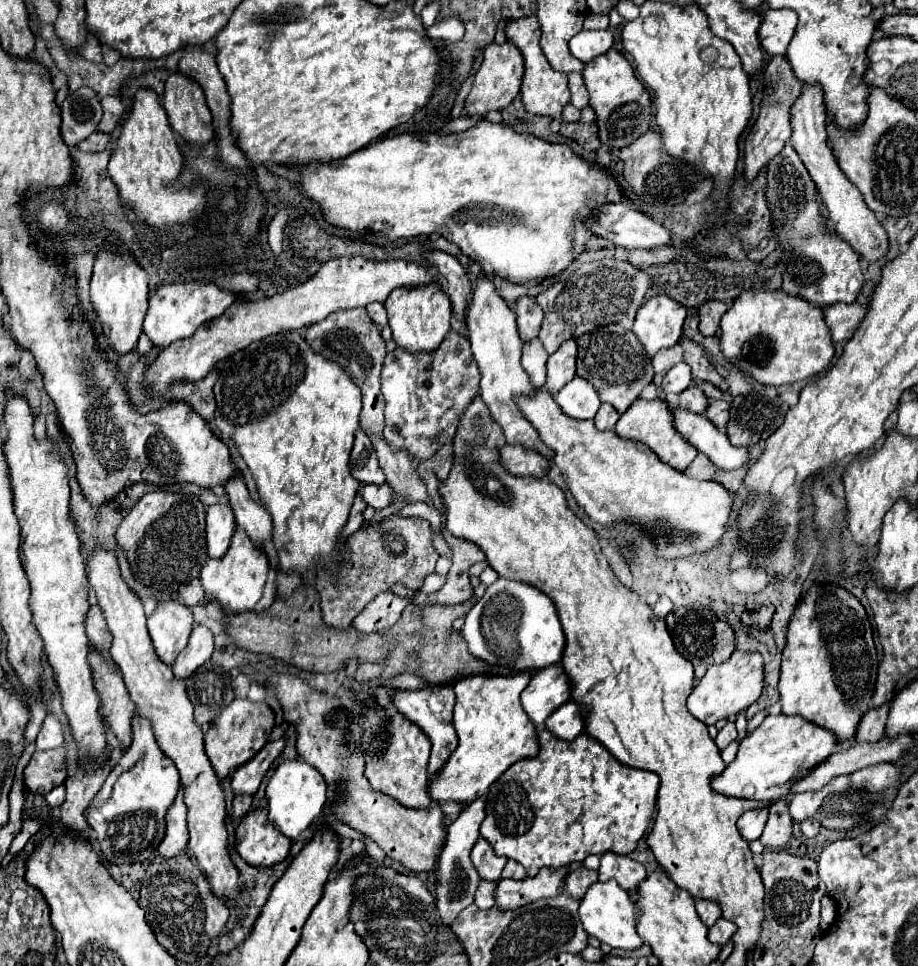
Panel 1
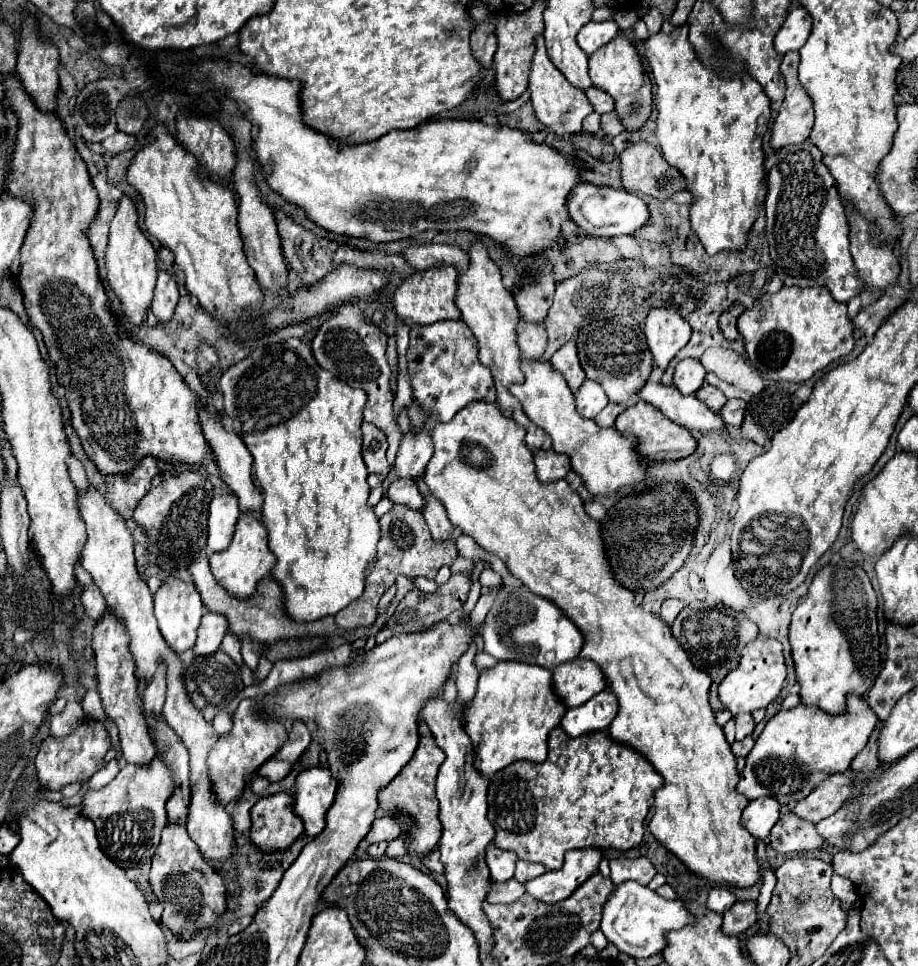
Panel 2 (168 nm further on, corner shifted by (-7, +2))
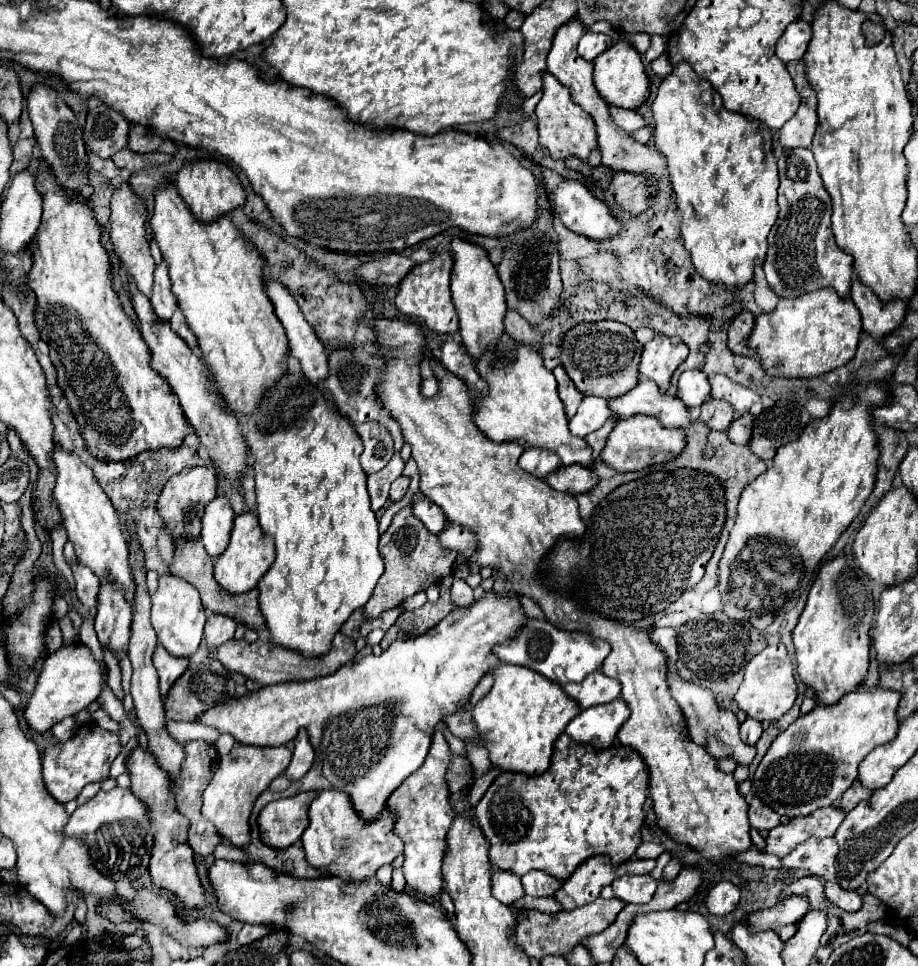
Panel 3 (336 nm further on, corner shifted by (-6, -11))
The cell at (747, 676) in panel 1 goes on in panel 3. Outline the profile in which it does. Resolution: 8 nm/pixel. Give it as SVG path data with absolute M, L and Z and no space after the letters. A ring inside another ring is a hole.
M778 642L778 644L768 644L758 656L750 660L750 664L746 666L744 682L736 692L736 702L740 710L744 710L750 718L756 718L760 722L762 720L774 722L792 708L796 696L798 696L798 686L794 678L794 664L788 656L786 646Z

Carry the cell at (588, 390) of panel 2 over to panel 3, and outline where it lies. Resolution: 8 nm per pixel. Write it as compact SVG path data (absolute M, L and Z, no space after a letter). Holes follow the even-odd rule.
M584 396L576 416L570 420L570 432L584 438L586 434L598 430L612 416L608 404L600 396Z

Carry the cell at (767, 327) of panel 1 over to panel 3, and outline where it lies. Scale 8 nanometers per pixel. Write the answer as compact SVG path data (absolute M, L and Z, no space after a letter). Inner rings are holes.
M824 288L824 290L808 292L798 298L780 298L776 310L768 314L760 314L756 318L756 326L748 344L758 352L762 368L768 374L786 376L786 378L816 378L852 360L860 332L862 332L862 322L854 302L850 298L840 298L832 288Z

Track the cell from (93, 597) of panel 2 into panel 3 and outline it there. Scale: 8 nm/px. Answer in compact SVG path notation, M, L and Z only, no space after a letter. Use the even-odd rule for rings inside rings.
M74 560L70 566L76 580L76 596L88 610L92 610L96 606L100 580L94 572L90 572L90 568L84 568L84 564L80 564L78 560Z

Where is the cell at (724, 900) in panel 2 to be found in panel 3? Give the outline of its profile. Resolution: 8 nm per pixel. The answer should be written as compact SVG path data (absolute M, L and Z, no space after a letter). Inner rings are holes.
M728 880L718 882L708 892L708 898L706 898L706 906L708 906L710 914L714 914L714 916L730 914L738 906L738 902L740 902L740 890L738 890L738 886L734 886Z

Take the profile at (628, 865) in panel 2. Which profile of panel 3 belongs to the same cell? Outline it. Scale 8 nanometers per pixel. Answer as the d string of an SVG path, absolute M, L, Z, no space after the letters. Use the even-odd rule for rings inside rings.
M648 874L644 876L620 876L614 880L614 896L626 904L646 904L656 890L656 880Z

